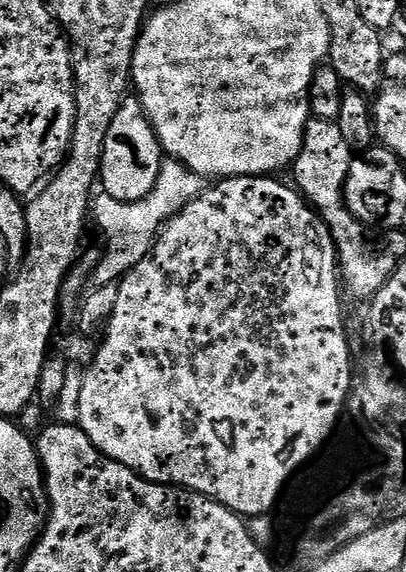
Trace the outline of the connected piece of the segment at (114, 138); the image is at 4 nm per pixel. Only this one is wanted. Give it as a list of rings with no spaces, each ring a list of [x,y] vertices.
[[[126,97],[119,112],[115,112],[115,120],[111,120],[111,132],[107,132],[99,179],[104,193],[115,196],[120,202],[134,202],[147,196],[147,192],[155,188],[162,161],[161,142],[145,117],[145,109],[136,97]]]

